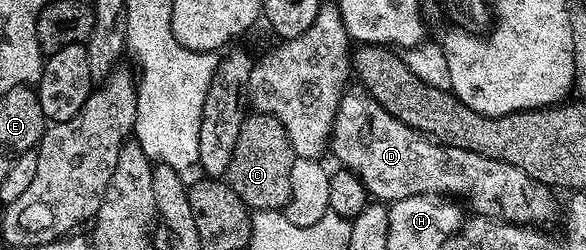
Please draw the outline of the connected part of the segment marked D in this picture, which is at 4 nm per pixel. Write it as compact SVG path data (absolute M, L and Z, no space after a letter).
M365 90L347 91L342 97L342 101L338 104L338 113L334 119L334 129L330 135L330 143L328 145L329 151L334 152L334 156L339 160L341 167L345 171L352 172L360 178L360 182L366 188L367 193L375 201L378 202L393 202L395 200L403 200L409 196L440 196L443 198L459 198L463 196L464 199L470 203L470 212L476 216L487 216L490 220L507 220L510 224L524 224L527 226L542 226L545 225L545 220L550 220L554 216L554 196L551 185L542 184L538 180L532 179L524 170L520 170L516 166L512 166L508 162L500 162L496 158L484 158L484 154L472 154L472 150L460 150L456 146L448 146L447 144L439 144L436 140L431 140L421 134L415 134L410 131L408 126L404 126L404 122L400 122L396 118L392 118L392 114L388 114L388 110L384 110L380 106L380 102L376 102L370 97L369 92Z

